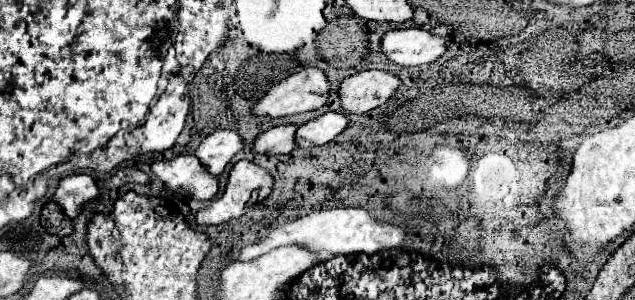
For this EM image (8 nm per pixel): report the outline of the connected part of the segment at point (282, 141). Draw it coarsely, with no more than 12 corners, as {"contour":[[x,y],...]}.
{"contour":[[279,125],[261,133],[255,153],[289,155],[297,125]]}

